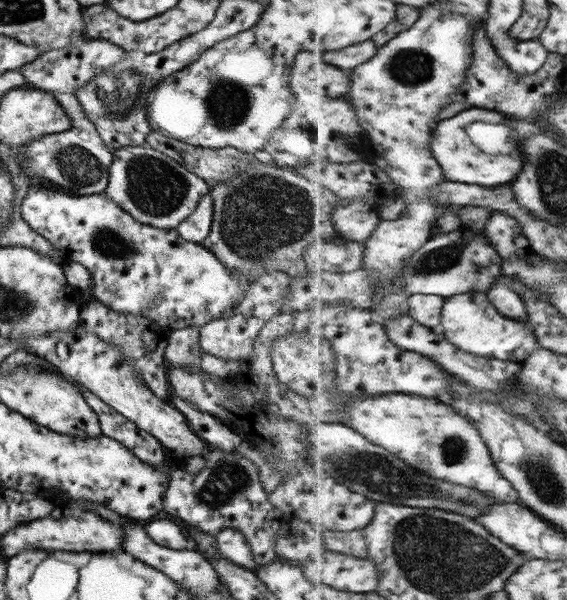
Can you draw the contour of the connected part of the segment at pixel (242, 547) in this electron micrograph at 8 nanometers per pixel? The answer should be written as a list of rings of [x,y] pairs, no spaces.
[[[221,529],[214,537],[217,552],[240,567],[253,569],[257,564],[251,557],[249,543],[245,537],[235,529]]]

